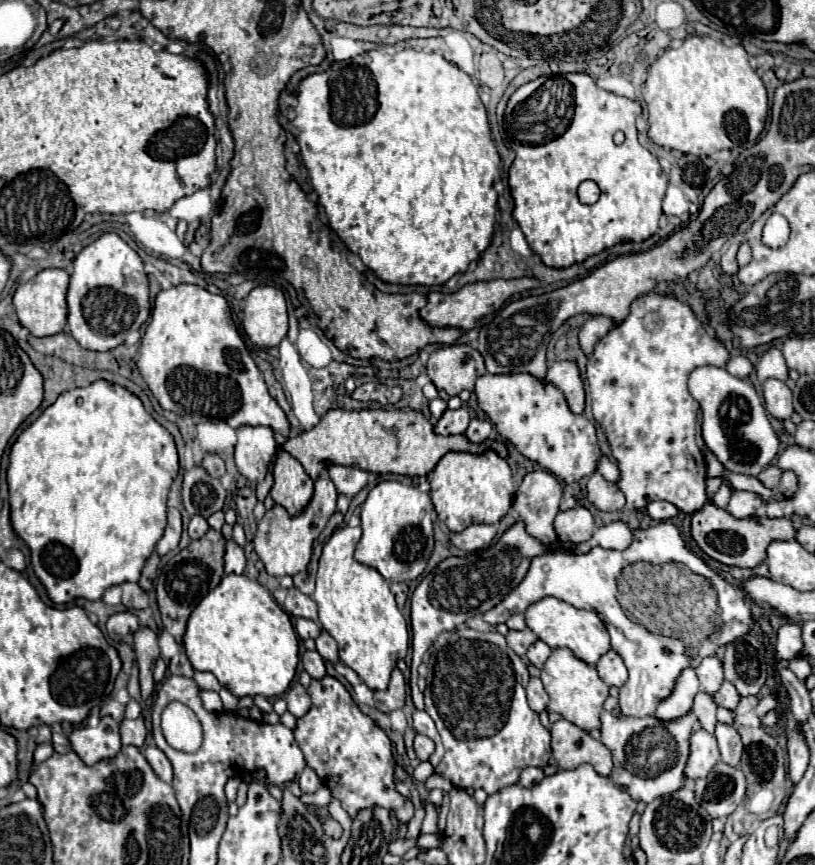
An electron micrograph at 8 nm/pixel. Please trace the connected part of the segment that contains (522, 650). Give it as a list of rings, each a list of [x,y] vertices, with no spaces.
[[[524,629],[524,631],[510,631],[510,633],[506,635],[508,645],[510,645],[510,647],[516,651],[516,655],[520,655],[520,657],[526,655],[528,647],[530,647],[536,639],[538,639],[536,633],[530,631],[530,629]]]

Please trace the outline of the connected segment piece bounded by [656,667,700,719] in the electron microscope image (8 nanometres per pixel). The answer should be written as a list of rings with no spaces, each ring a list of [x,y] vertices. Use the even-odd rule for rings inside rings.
[[[686,667],[676,679],[672,693],[660,701],[656,709],[656,717],[658,719],[678,719],[678,715],[686,715],[686,711],[692,709],[692,699],[698,691],[700,691],[700,683],[698,683],[696,671],[692,667]]]

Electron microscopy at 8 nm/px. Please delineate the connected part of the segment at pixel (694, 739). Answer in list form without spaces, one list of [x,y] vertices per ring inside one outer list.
[[[704,729],[692,733],[686,777],[690,777],[690,779],[706,777],[718,761],[720,761],[720,749],[718,749],[716,737],[706,733]]]

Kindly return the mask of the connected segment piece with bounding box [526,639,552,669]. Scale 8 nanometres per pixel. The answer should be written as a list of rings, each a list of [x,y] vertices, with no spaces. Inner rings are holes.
[[[536,641],[532,647],[530,647],[530,651],[528,651],[528,661],[530,663],[534,663],[538,669],[542,669],[544,667],[544,663],[546,663],[546,659],[550,657],[550,653],[552,653],[552,649],[544,643],[544,641]]]

